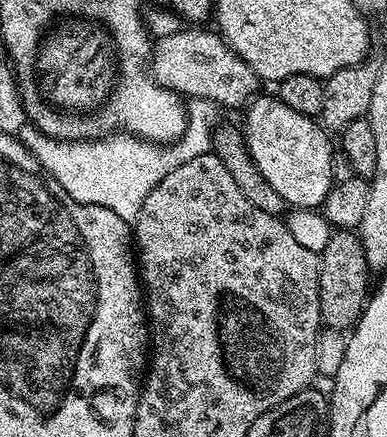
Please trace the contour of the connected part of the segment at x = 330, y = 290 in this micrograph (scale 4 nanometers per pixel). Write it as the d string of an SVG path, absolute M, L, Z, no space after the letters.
M349 229L332 232L329 243L319 254L319 270L321 271L319 302L323 316L322 324L328 329L354 330L369 296L369 285L367 289L369 270L363 242L358 232Z

